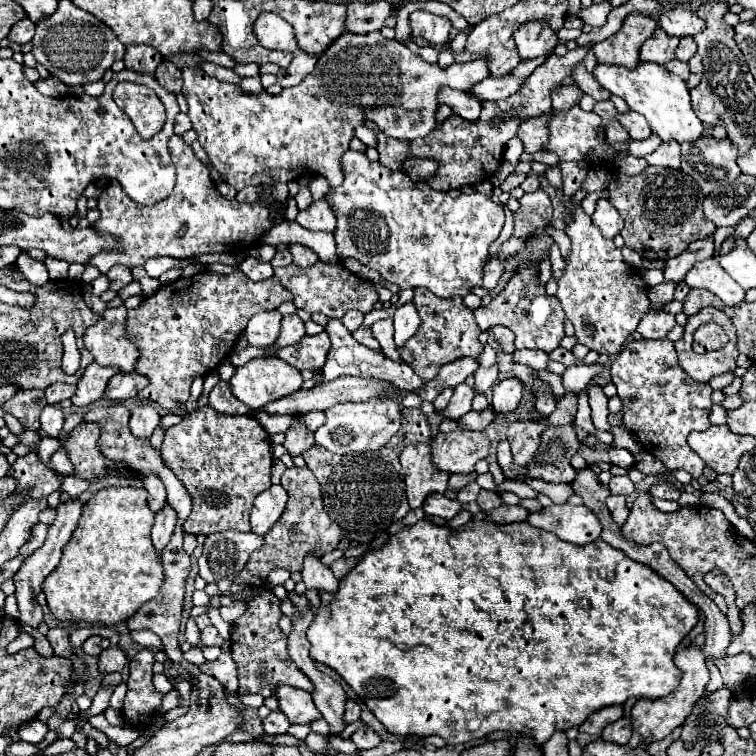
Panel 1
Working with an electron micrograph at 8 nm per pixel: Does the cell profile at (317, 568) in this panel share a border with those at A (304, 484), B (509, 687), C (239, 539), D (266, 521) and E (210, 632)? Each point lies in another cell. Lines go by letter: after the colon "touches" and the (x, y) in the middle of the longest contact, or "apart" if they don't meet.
A: touches (306, 555)
B: touches (330, 591)
C: apart
D: apart
E: apart

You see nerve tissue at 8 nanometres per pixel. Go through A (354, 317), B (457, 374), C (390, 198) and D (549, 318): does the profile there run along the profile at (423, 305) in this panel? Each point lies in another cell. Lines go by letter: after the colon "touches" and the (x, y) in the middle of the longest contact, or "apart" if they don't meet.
A: apart
B: touches (448, 363)
C: touches (435, 294)
D: touches (476, 321)

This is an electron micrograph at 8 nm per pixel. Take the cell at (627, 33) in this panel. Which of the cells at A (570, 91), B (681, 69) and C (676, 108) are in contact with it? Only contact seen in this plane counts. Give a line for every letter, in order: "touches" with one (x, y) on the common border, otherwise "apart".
A: apart
B: apart
C: touches (619, 65)

